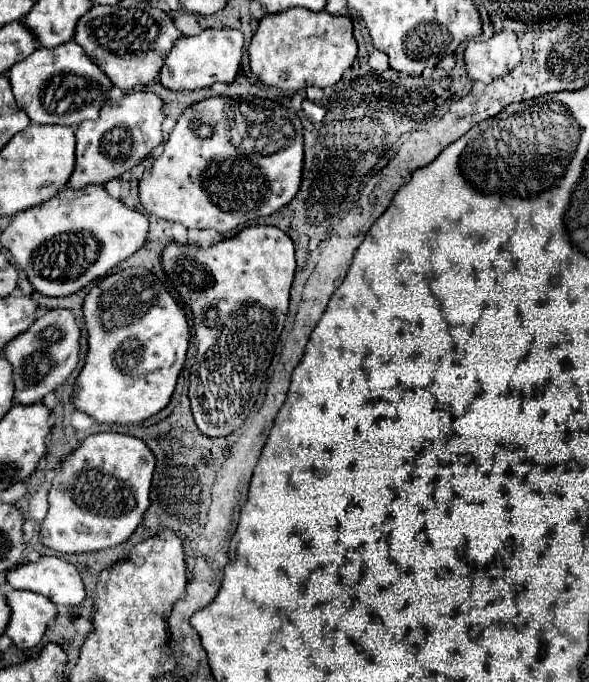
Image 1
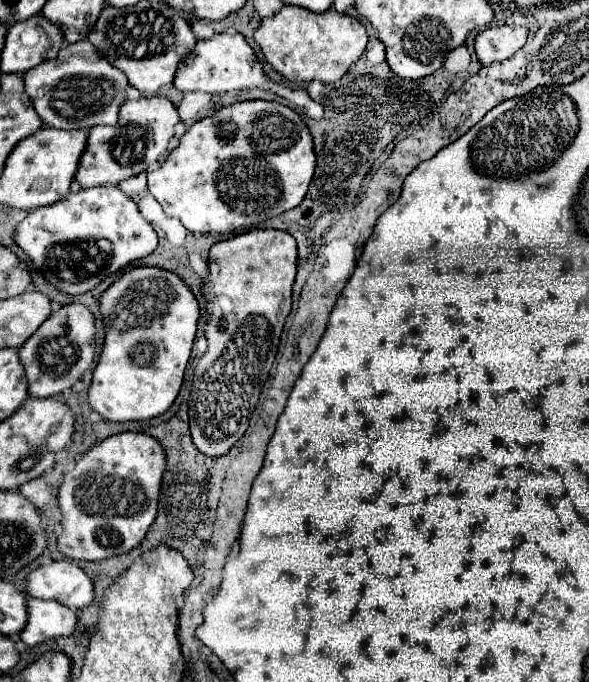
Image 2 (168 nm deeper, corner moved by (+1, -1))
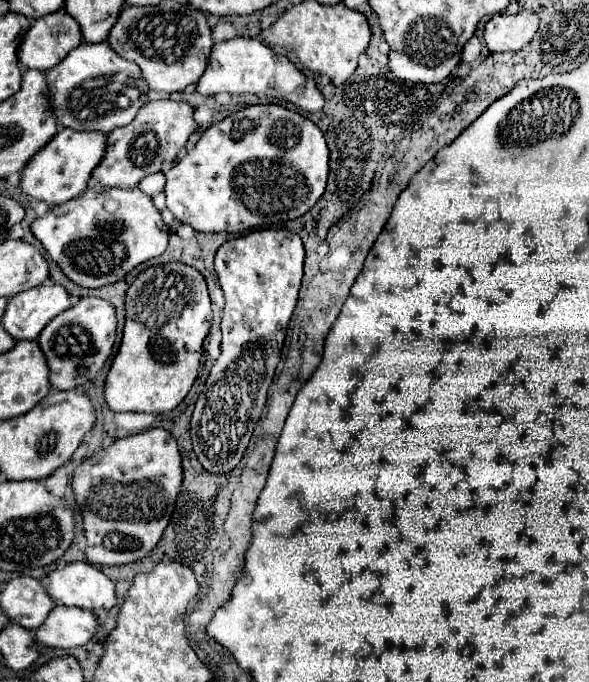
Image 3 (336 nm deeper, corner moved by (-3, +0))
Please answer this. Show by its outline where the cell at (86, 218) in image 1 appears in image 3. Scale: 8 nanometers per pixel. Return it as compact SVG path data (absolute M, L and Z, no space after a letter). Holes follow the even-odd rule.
M88 188L80 198L54 206L52 212L34 220L32 232L72 282L84 288L100 288L122 280L138 264L164 254L170 226L162 222L152 198L138 188Z

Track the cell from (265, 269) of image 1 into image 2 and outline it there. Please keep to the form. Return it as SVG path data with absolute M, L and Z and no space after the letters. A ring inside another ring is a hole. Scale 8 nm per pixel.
M252 229L248 233L236 235L228 241L220 241L210 251L208 277L202 281L202 295L206 299L206 339L208 351L202 355L194 369L192 393L188 399L190 407L190 431L192 441L204 455L220 457L230 451L230 447L244 435L250 415L256 407L260 391L270 375L278 339L284 321L292 305L292 283L296 275L296 241L286 231L278 229Z

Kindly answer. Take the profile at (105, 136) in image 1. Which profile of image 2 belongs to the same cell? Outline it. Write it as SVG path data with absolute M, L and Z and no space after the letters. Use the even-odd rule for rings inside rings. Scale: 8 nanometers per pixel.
M142 97L136 101L124 101L116 125L100 125L90 129L86 149L78 163L76 181L84 189L96 185L118 185L120 181L146 171L166 151L178 121L178 111L166 97Z

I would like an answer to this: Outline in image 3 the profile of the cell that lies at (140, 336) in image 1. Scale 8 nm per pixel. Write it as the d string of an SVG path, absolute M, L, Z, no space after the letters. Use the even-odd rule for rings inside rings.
M182 262L156 264L146 268L128 288L126 294L126 326L120 350L110 366L104 396L114 412L170 412L190 392L202 356L202 344L212 326L212 308L206 280L192 266Z

